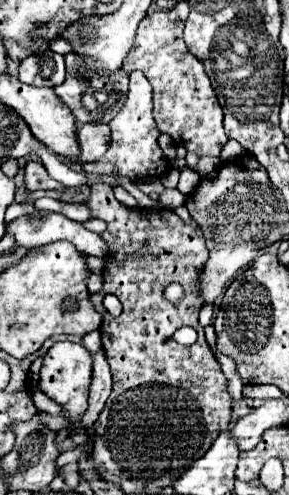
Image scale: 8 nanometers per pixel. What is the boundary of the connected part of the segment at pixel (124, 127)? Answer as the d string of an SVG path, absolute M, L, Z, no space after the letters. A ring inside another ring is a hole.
M142 72L130 74L130 92L122 106L122 110L110 120L112 130L112 142L106 154L94 162L84 162L82 170L86 174L122 174L130 180L152 180L160 178L168 170L168 158L162 154L158 146L160 132L156 130L154 118L152 118L152 90L150 82Z

